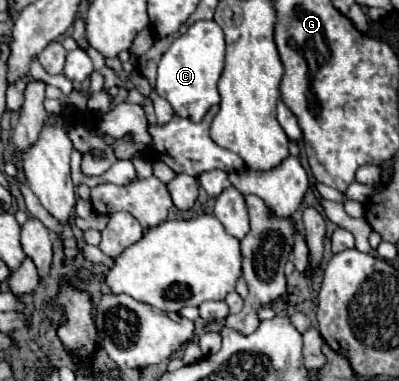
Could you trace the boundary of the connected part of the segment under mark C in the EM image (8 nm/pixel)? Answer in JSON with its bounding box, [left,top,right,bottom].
[155,20,225,122]

